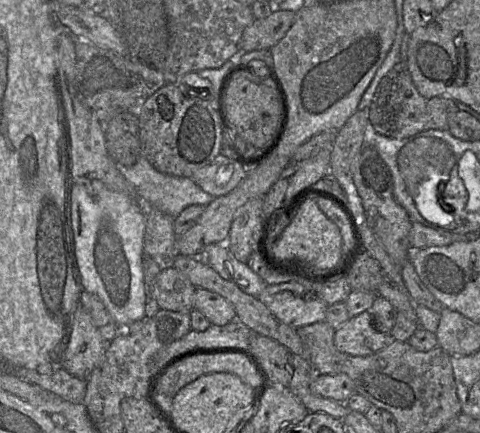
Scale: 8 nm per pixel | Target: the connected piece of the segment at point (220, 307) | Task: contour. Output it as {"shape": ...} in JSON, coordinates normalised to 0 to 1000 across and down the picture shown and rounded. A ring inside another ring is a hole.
{"shape":[[[423,665],[406,667],[402,714],[419,721],[444,751],[469,751],[492,737],[488,711],[467,686]]]}

